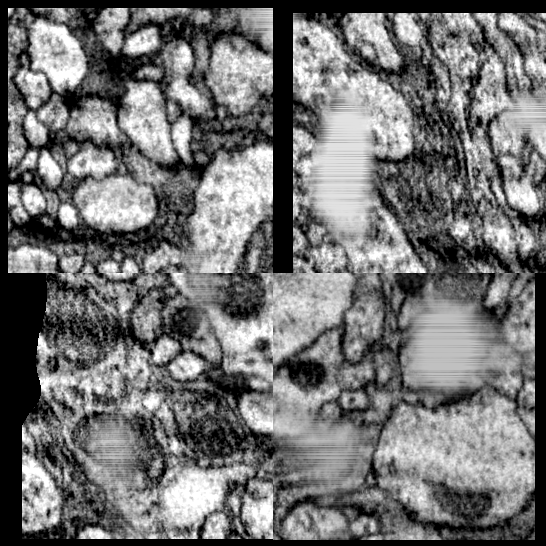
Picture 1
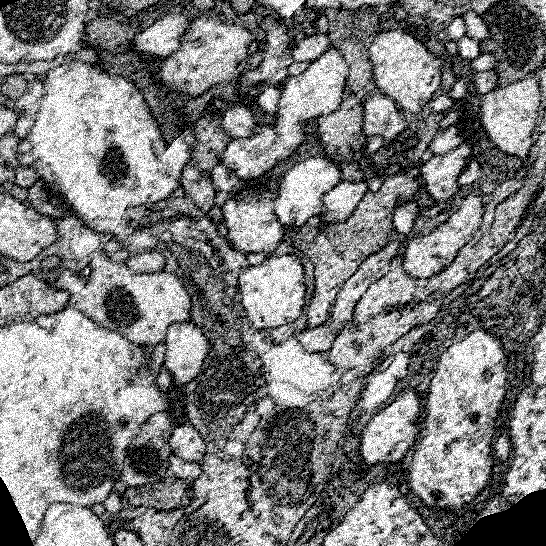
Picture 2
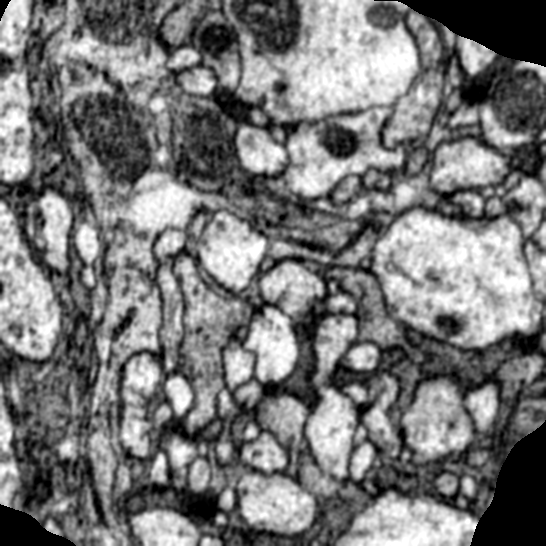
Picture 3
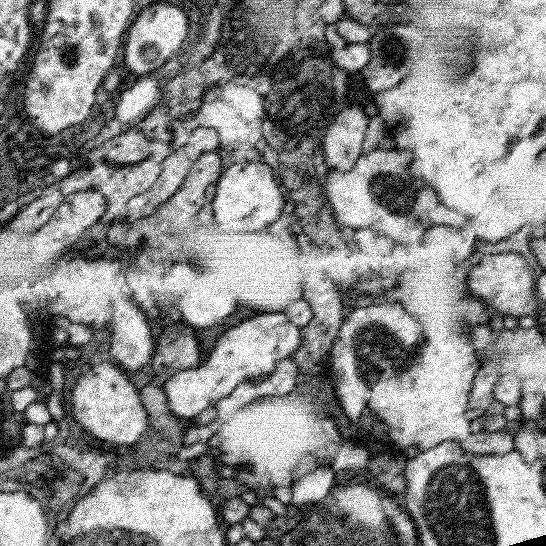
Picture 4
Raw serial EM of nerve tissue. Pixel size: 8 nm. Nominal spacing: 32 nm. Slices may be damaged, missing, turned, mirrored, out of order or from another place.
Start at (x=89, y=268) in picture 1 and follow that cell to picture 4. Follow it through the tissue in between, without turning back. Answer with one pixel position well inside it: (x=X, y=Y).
(x=21, y=400)

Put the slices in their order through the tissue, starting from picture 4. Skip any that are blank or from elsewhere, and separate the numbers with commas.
4, 2, 3, 1

